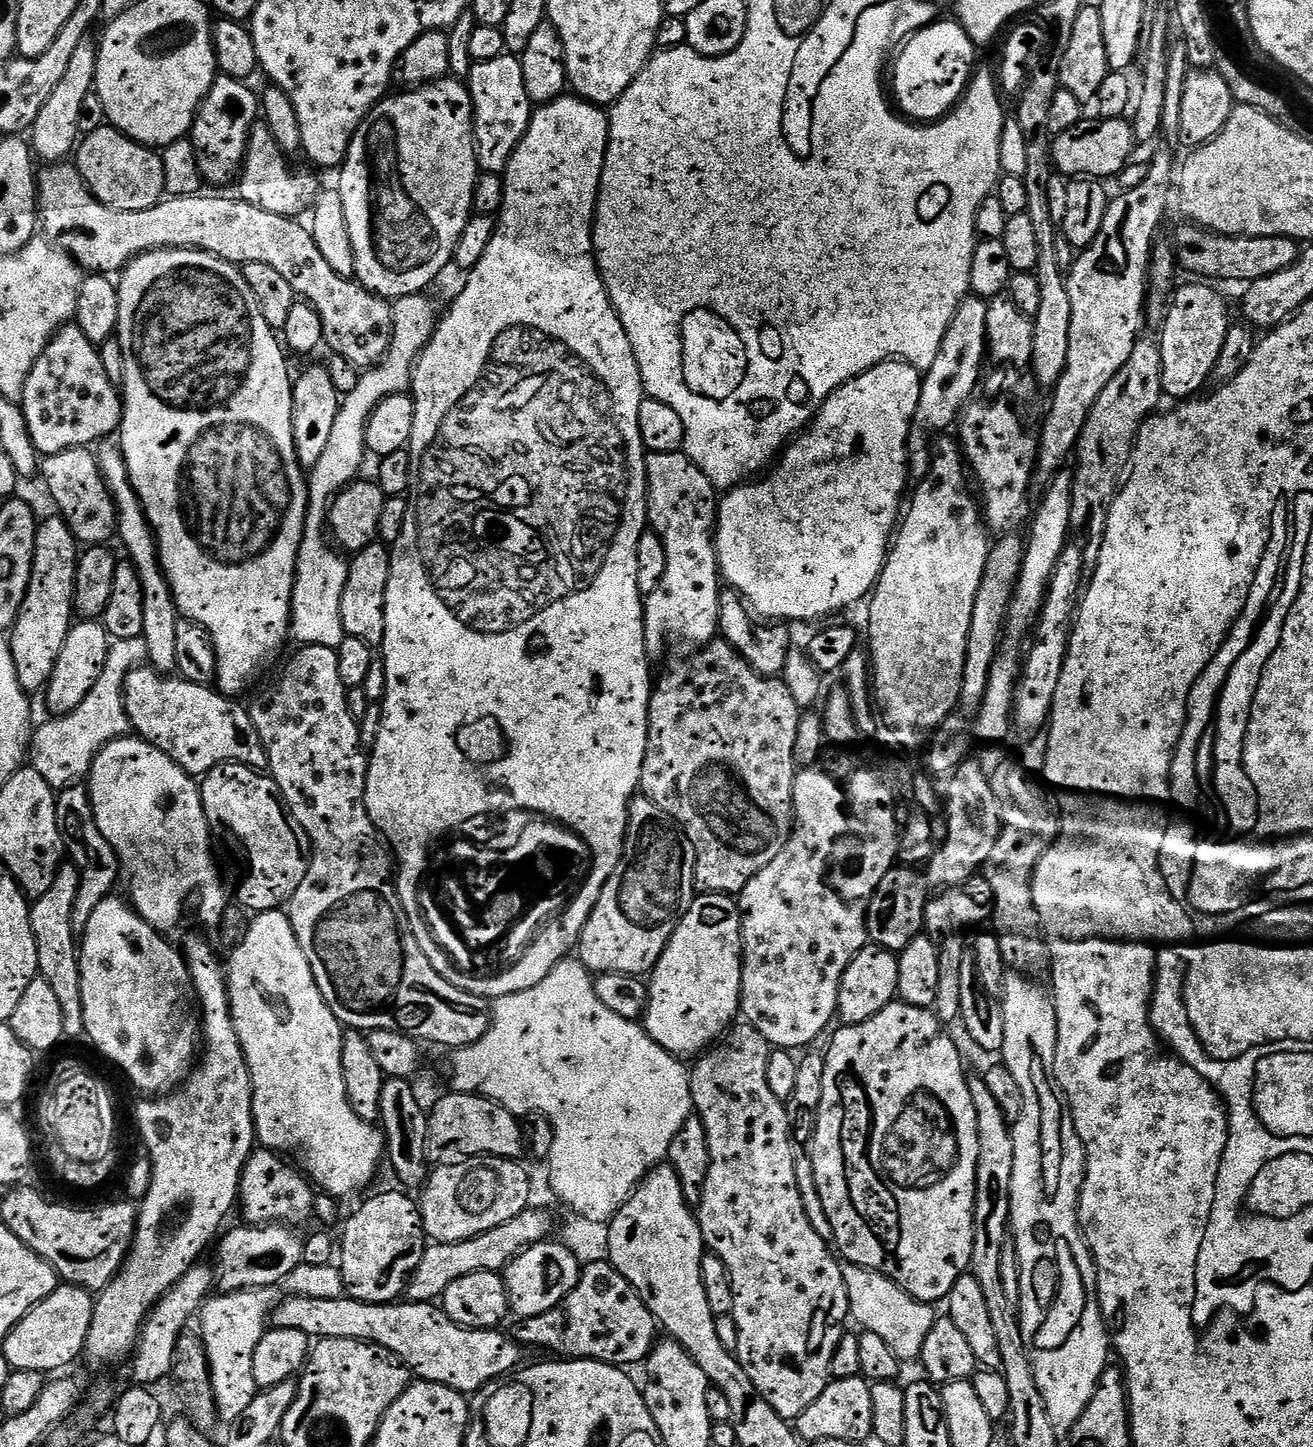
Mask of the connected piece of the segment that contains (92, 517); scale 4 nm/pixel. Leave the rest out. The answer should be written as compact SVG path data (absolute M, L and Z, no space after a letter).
M91 447L62 450L62 454L43 457L38 469L56 503L55 511L65 520L77 541L84 546L104 546L117 535L116 504L100 473L96 453Z

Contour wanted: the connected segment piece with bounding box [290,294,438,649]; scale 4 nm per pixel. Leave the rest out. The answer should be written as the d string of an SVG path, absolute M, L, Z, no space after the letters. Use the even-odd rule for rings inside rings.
M424 294L401 296L392 304L392 337L388 350L380 357L376 367L367 369L361 375L358 386L354 386L354 390L350 390L343 397L322 458L318 458L307 477L308 513L304 523L302 546L298 550L296 585L292 591L290 636L293 641L297 640L297 645L313 644L337 649L344 640L340 611L349 561L326 539L328 510L337 492L361 475L360 467L364 464L364 456L366 457L364 431L378 402L399 392L407 393L412 387L412 365L416 363L420 351L430 342L438 323L438 311L436 312L435 306L426 297Z

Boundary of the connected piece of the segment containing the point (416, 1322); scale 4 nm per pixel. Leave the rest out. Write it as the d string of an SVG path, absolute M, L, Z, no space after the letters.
M285 1295L273 1308L270 1317L272 1328L302 1330L309 1338L329 1340L346 1338L347 1340L367 1340L390 1350L395 1359L401 1361L413 1377L429 1380L446 1386L455 1392L465 1394L479 1393L481 1388L489 1387L493 1382L515 1373L521 1367L521 1345L511 1335L503 1336L503 1331L490 1328L464 1328L455 1324L444 1313L443 1307L435 1303L414 1304L411 1302L393 1302L390 1304L371 1304L351 1298L306 1298L305 1296Z

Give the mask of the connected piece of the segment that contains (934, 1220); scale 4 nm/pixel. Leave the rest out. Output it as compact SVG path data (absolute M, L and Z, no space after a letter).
M893 1002L887 1004L878 1014L874 1014L874 1018L870 1018L866 1022L858 1022L857 1024L844 1024L836 1033L831 1033L832 1041L829 1042L828 1048L824 1052L824 1061L826 1062L826 1074L822 1074L822 1102L820 1109L816 1115L816 1127L812 1133L810 1141L810 1155L812 1157L812 1165L814 1166L814 1182L818 1186L818 1194L822 1198L822 1206L826 1210L826 1218L830 1218L830 1226L834 1230L834 1244L838 1249L839 1255L843 1257L847 1263L857 1264L863 1268L869 1268L875 1272L880 1272L884 1276L889 1276L899 1288L904 1288L912 1295L915 1300L921 1300L924 1304L935 1305L936 1300L940 1302L947 1301L950 1290L954 1290L954 1282L958 1282L958 1278L962 1278L972 1267L972 1255L974 1254L974 1214L976 1213L976 1171L978 1170L978 1114L974 1110L974 1098L970 1098L970 1090L968 1089L969 1077L964 1076L964 1060L960 1057L960 1052L956 1049L956 1044L952 1041L952 1036L947 1027L941 1024L935 1011L927 1008L919 1008L918 1006L910 1006L903 1002Z

